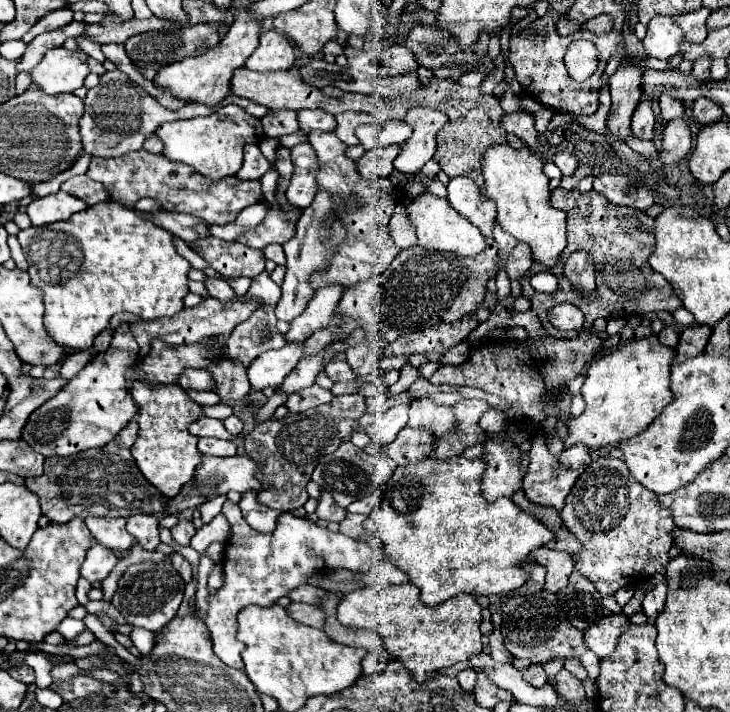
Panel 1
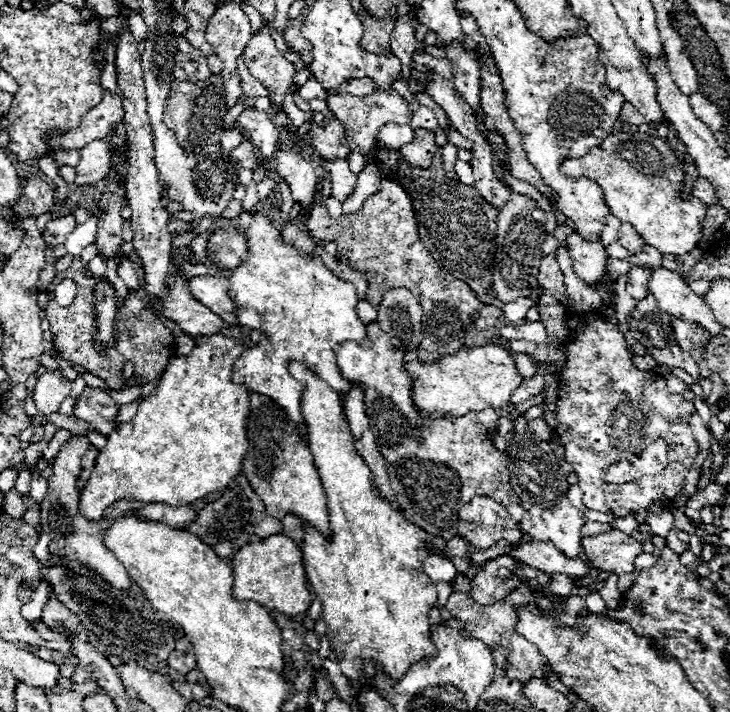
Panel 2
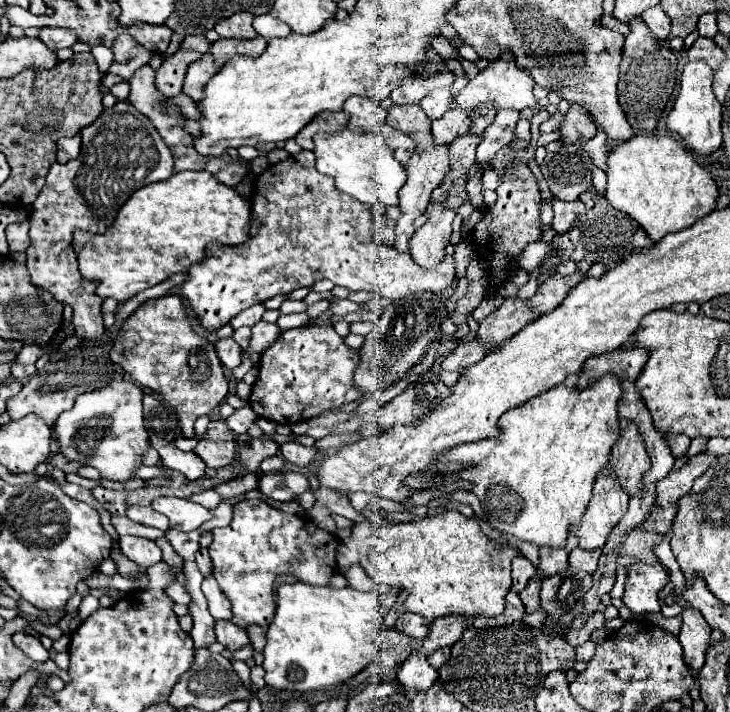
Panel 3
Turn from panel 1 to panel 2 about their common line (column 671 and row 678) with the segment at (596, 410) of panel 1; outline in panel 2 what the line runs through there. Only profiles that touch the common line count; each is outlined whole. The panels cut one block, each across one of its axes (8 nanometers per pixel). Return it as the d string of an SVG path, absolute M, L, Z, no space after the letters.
M290 364L288 370L306 386L302 394L302 414L308 426L308 448L314 456L314 466L320 474L328 498L332 538L326 540L320 532L306 524L302 540L306 576L316 598L322 602L322 620L328 628L326 636L332 642L332 652L336 654L336 662L340 664L342 674L354 688L362 688L362 680L366 678L362 672L366 660L378 662L382 670L394 682L398 682L412 664L436 654L436 646L430 640L428 624L428 614L436 606L436 590L432 580L428 580L428 576L424 576L424 572L420 570L424 558L428 556L428 552L420 548L420 542L432 542L438 548L446 548L446 542L426 534L422 528L408 522L402 512L394 510L376 492L376 488L372 488L368 466L354 448L354 436L348 430L338 392L302 364Z

